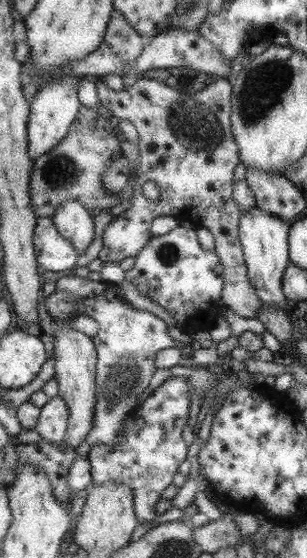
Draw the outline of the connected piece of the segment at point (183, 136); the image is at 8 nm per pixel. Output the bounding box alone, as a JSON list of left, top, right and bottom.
[97,75,263,318]

